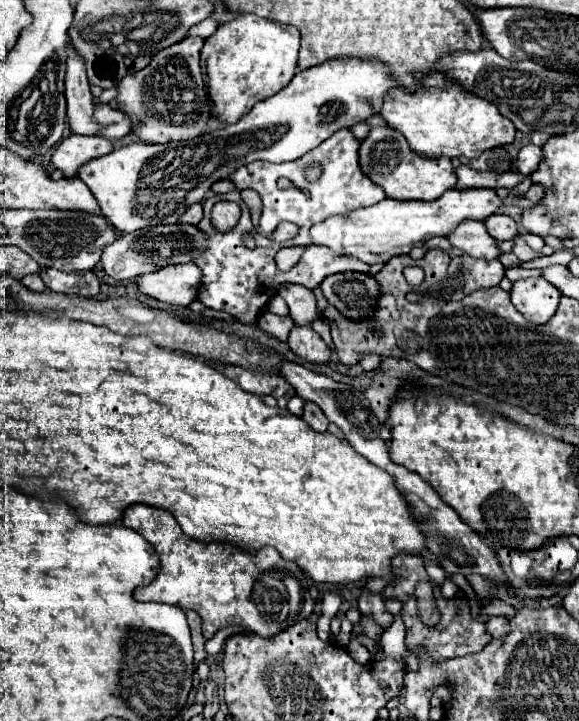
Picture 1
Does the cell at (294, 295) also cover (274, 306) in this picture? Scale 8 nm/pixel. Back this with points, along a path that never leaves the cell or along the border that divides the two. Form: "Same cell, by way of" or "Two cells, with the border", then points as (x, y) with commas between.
Two cells, with the border (279, 295), (282, 296), (282, 298), (284, 298), (284, 300), (286, 301), (286, 304), (288, 304), (290, 309), (289, 315)

